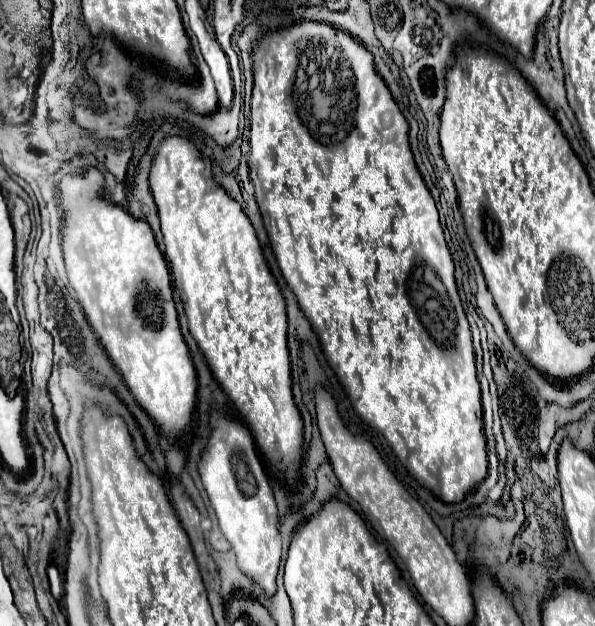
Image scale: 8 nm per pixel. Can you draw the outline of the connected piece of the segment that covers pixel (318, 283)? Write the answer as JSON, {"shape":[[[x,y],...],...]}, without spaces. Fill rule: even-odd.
{"shape":[[[305,21],[299,27],[289,29],[289,45],[285,37],[277,35],[267,37],[263,43],[263,53],[253,55],[253,99],[251,99],[251,183],[255,187],[257,205],[261,209],[265,229],[269,233],[271,249],[277,257],[277,263],[281,267],[281,273],[291,287],[291,291],[297,297],[297,303],[305,317],[309,319],[311,327],[315,329],[321,349],[325,353],[327,363],[335,371],[339,383],[353,399],[353,409],[359,417],[363,417],[369,425],[373,425],[377,431],[383,433],[387,443],[391,445],[393,453],[399,457],[399,461],[405,465],[407,471],[421,483],[425,489],[435,493],[445,503],[459,503],[463,497],[485,479],[487,475],[487,445],[483,435],[483,411],[481,411],[481,393],[479,393],[479,381],[475,373],[475,355],[473,355],[473,343],[471,343],[471,331],[465,317],[465,311],[459,301],[455,277],[453,277],[453,259],[449,253],[449,247],[443,237],[443,229],[439,223],[439,213],[435,207],[435,201],[423,183],[421,173],[417,171],[417,165],[413,161],[413,153],[409,149],[407,131],[409,125],[399,111],[397,103],[393,101],[385,81],[377,75],[373,65],[373,55],[351,35],[341,33],[339,29],[333,29],[327,23],[317,21]]]}

